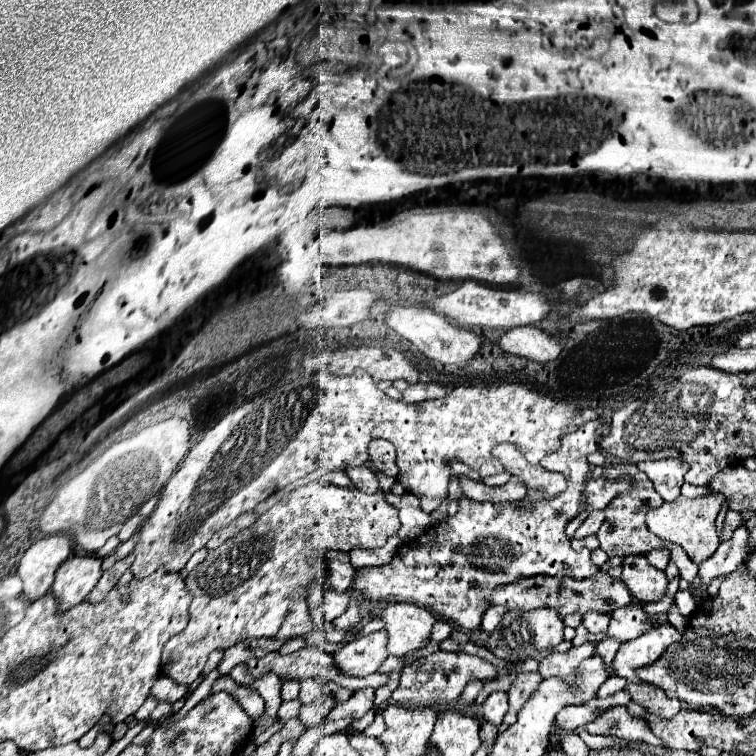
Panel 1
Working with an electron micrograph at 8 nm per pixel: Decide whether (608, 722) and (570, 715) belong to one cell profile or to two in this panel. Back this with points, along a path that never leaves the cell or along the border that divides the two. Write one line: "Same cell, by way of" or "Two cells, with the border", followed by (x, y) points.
Two cells, with the border (572, 731), (593, 722), (593, 720), (601, 717), (609, 708), (626, 706)

